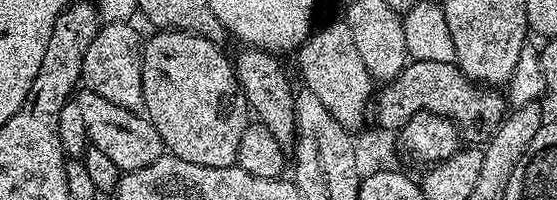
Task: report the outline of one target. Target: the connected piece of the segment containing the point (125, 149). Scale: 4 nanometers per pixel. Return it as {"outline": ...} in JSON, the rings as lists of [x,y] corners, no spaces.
{"outline":[[[88,89],[78,94],[77,100],[85,119],[88,142],[97,151],[102,151],[112,163],[117,163],[123,173],[149,167],[149,163],[164,156],[161,135],[157,135],[157,127],[153,127],[153,123],[142,112],[117,107],[117,103],[109,103],[109,99],[101,99],[101,95],[93,95],[93,91]]]}

